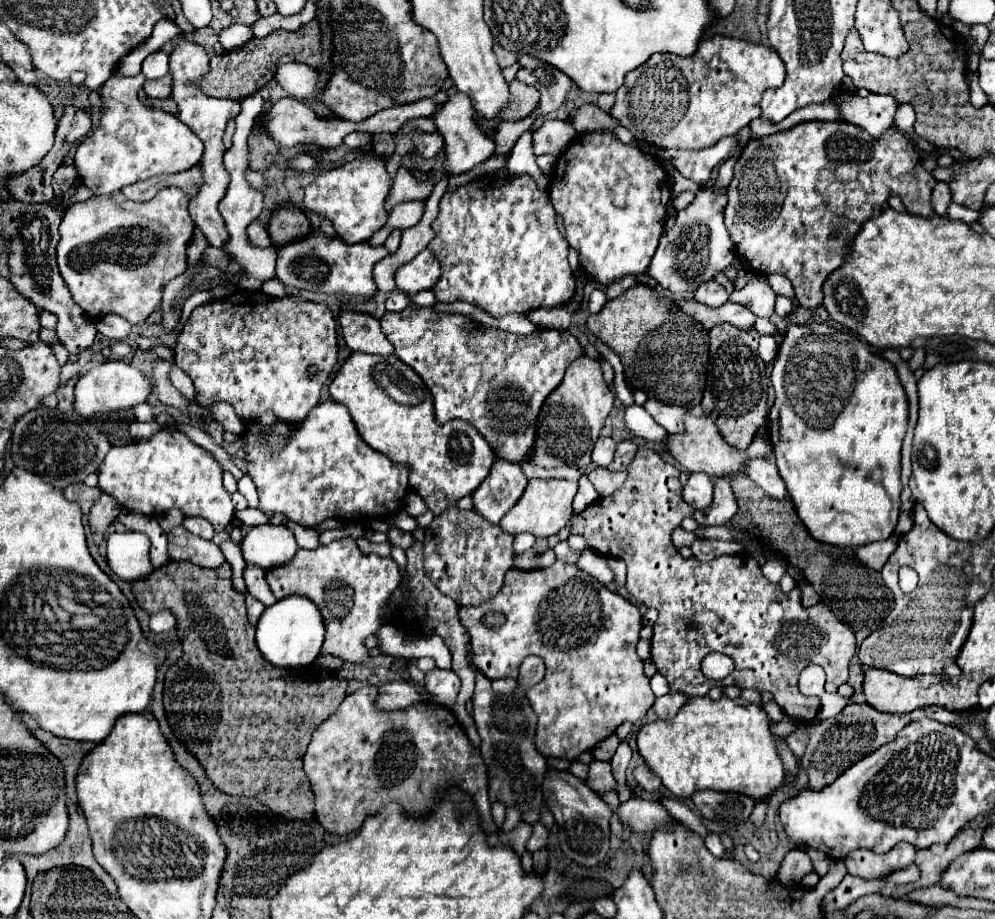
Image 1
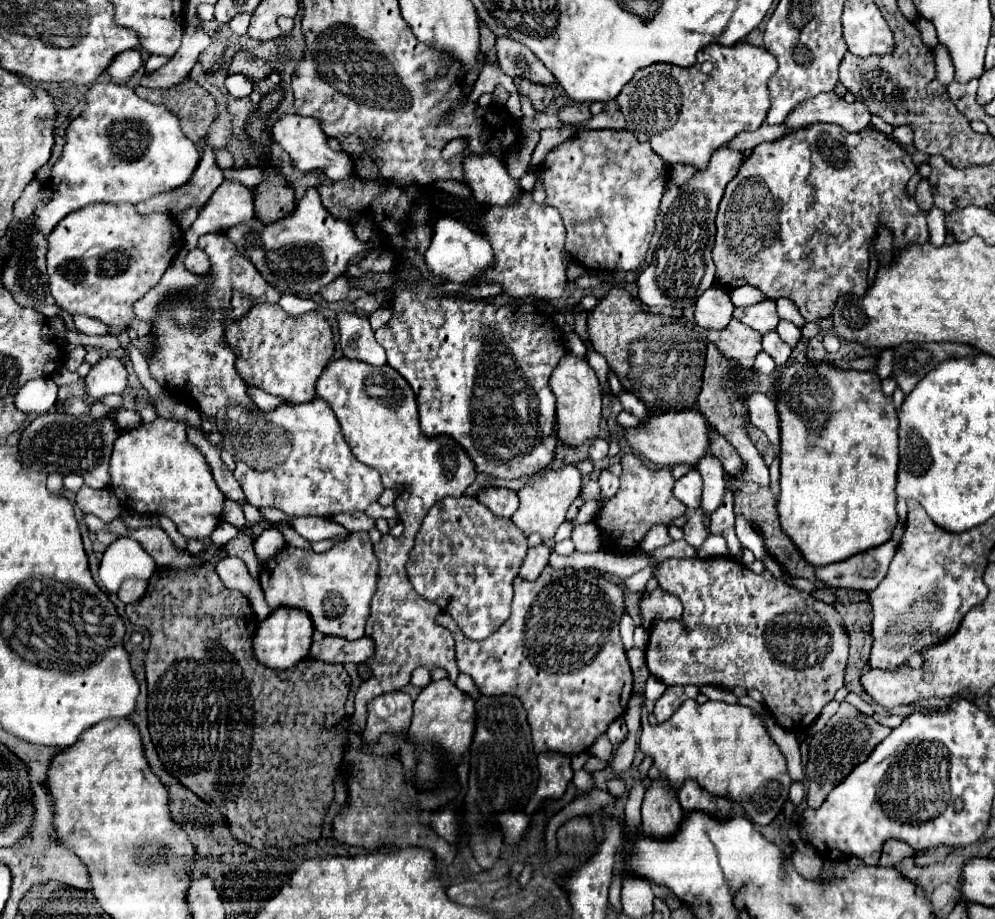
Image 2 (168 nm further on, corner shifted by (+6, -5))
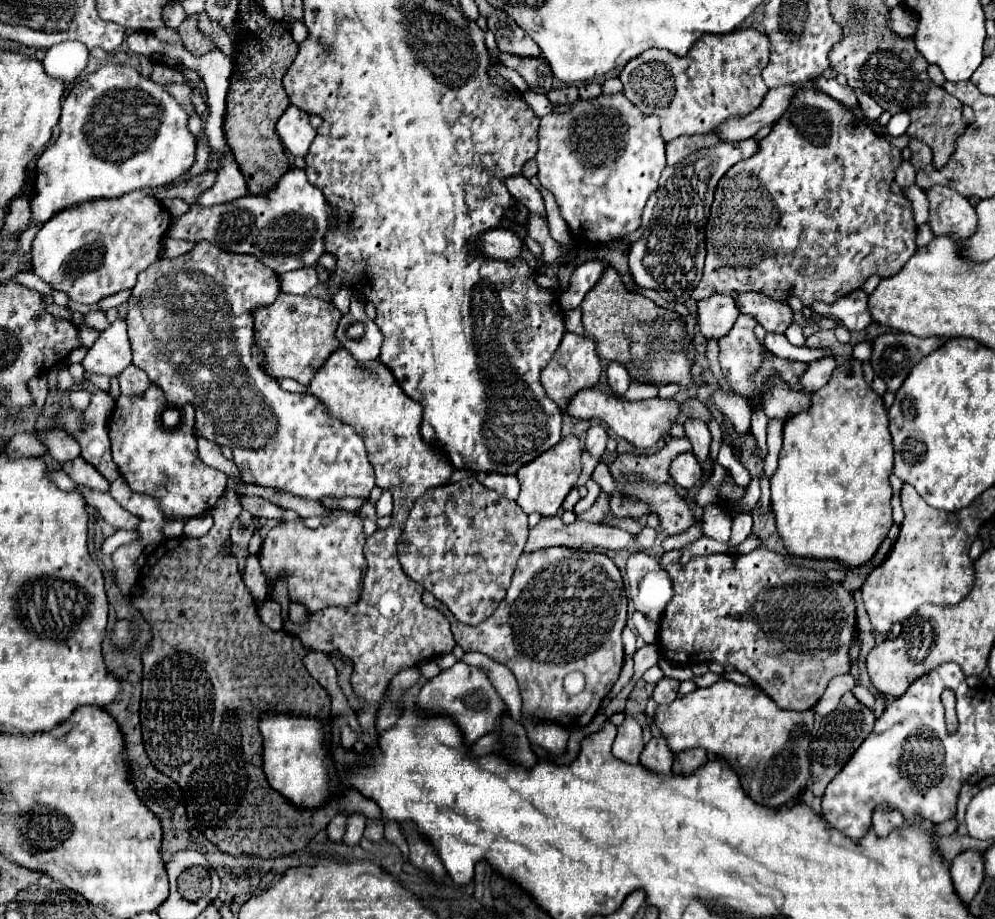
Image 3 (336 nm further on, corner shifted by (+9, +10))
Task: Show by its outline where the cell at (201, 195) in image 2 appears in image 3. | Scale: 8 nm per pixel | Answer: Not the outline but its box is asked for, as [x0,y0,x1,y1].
[153,169,217,205]

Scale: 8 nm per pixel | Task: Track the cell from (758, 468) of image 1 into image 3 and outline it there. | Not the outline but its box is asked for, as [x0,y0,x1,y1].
[681,397,713,423]

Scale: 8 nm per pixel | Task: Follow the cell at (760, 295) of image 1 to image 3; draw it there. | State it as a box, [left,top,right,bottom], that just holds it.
[737,293,793,333]

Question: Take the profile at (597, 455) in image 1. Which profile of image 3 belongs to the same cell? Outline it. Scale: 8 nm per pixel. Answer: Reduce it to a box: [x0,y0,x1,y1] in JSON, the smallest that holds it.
[585,425,607,457]

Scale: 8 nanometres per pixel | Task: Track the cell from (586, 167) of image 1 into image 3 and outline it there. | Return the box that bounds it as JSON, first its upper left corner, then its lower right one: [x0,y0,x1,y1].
[535,93,665,243]

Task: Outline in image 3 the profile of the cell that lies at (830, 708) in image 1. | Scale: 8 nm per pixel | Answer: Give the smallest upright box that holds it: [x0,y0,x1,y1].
[853,685,875,709]

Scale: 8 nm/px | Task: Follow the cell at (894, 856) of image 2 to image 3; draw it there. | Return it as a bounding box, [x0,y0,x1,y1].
[873,807,905,837]

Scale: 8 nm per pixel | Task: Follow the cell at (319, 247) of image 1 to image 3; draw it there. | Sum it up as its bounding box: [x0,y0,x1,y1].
[167,169,339,275]

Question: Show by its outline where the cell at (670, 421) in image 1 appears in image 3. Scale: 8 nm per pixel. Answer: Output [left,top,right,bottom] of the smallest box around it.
[607,363,631,395]

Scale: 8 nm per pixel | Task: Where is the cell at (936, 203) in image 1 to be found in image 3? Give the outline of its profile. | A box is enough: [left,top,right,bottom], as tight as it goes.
[895,161,915,187]

